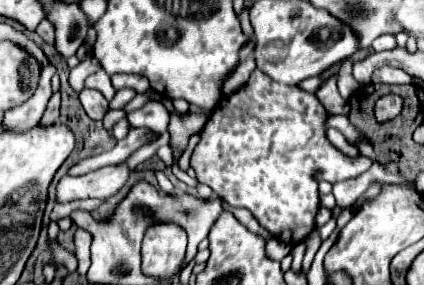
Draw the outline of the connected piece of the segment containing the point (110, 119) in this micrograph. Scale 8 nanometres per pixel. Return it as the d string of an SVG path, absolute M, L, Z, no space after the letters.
M109 109L107 115L105 115L105 119L103 119L103 127L107 129L107 133L113 133L113 125L115 125L119 119L123 119L123 117L125 117L125 111L123 111L123 109L121 109L121 111Z

